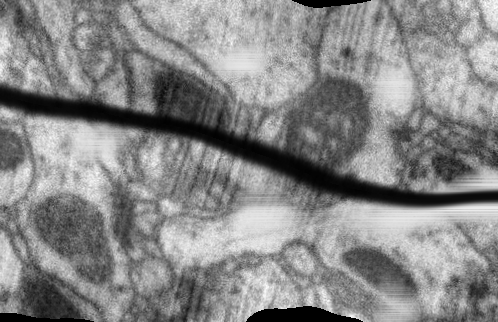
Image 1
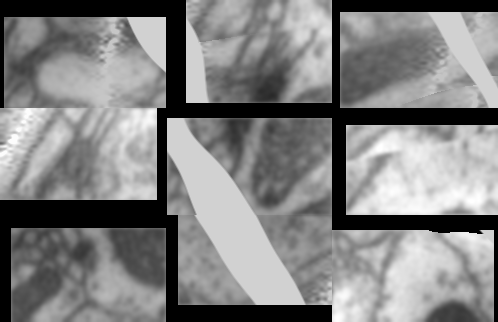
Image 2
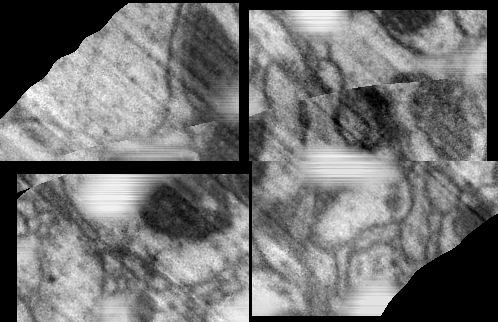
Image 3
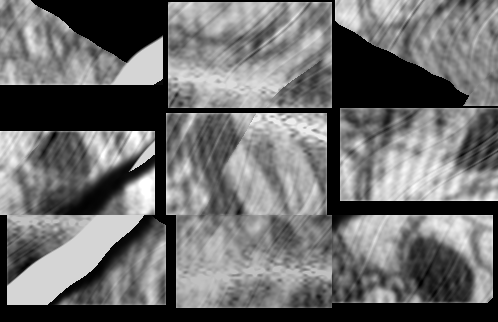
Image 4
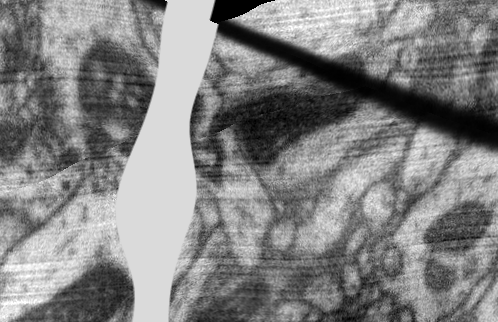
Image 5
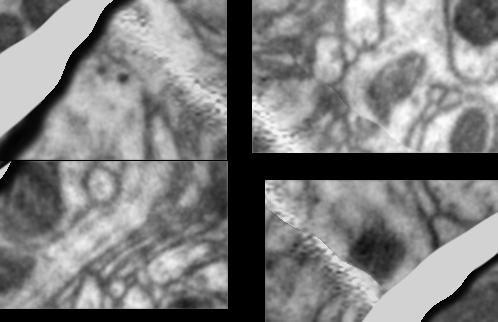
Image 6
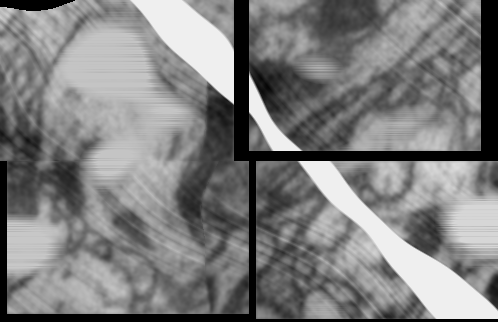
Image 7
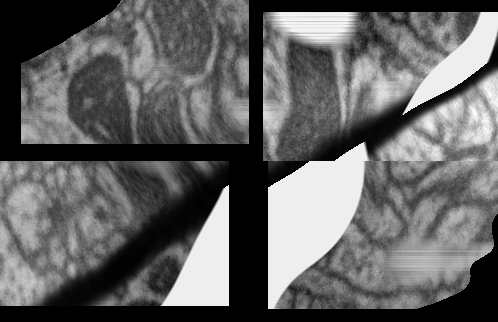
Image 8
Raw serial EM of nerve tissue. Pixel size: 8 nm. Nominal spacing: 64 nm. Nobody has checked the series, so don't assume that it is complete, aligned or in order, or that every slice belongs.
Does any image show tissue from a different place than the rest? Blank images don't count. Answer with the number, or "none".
8

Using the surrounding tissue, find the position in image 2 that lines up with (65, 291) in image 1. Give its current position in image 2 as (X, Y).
(299, 214)

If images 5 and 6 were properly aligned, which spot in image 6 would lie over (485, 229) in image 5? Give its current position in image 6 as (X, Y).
(427, 73)

